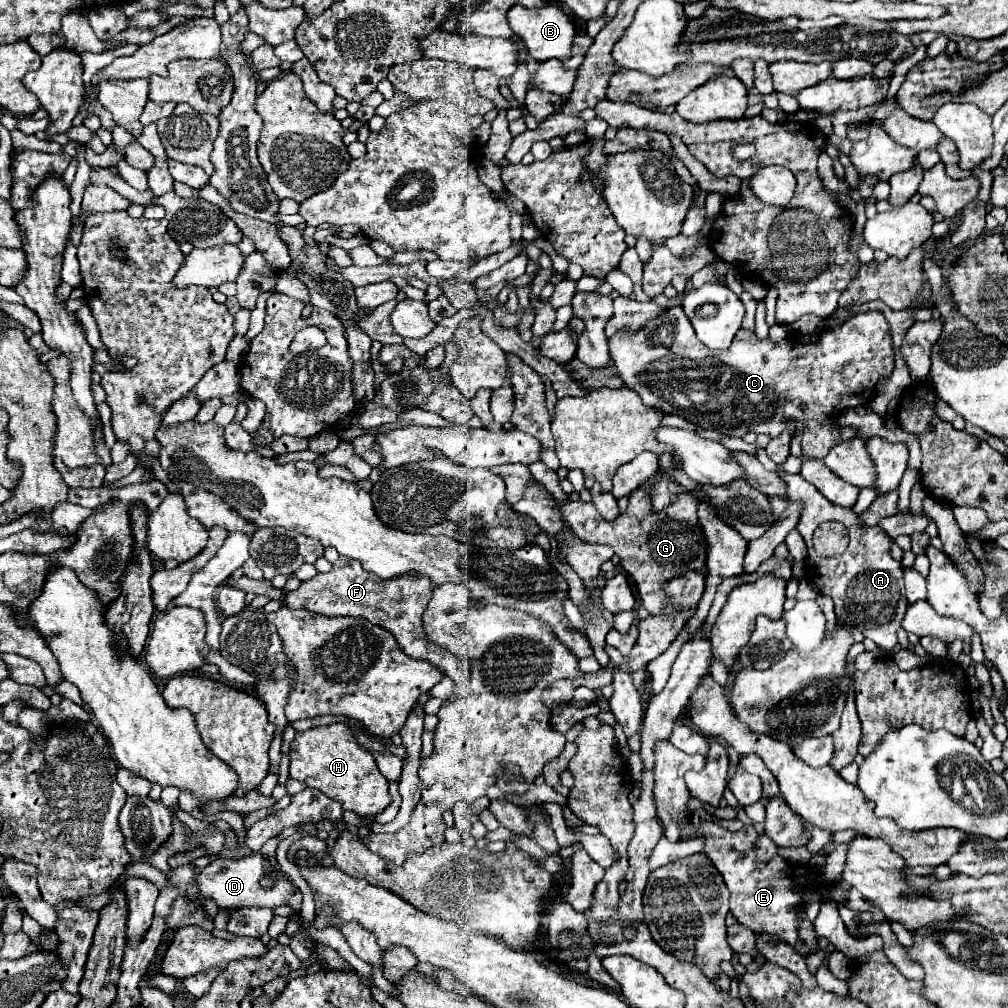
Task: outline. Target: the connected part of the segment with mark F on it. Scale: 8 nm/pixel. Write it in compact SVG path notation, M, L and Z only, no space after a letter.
M339 557L329 573L317 573L313 579L303 581L295 591L285 593L285 605L309 609L313 613L321 613L327 617L351 615L351 617L367 619L383 629L389 629L389 633L395 635L399 647L409 657L423 659L437 665L447 677L453 679L453 683L467 681L469 665L463 663L463 659L459 659L457 655L453 657L453 653L449 653L445 647L429 641L425 635L421 617L427 609L431 593L433 591L429 579L391 579L389 583L377 583L373 575L363 571L361 563L349 557Z

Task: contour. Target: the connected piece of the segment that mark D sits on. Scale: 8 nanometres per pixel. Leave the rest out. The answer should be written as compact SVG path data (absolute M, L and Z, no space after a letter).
M255 853L249 857L243 857L239 861L227 861L227 859L217 859L213 863L209 863L203 873L197 877L197 887L201 891L201 897L209 897L217 903L217 907L221 909L231 909L231 907L277 907L277 905L285 905L287 899L293 895L293 883L287 881L285 877L281 877L279 873L273 875L271 879L275 881L273 889L263 889L259 885L259 879L265 875L265 855L263 853Z

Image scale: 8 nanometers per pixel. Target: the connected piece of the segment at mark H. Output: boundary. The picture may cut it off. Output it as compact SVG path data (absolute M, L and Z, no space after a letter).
M343 723L313 727L297 733L291 743L289 773L293 779L301 779L307 787L323 791L327 797L341 801L343 811L355 811L357 815L377 815L391 803L389 783L379 773L375 757L367 751L353 731Z

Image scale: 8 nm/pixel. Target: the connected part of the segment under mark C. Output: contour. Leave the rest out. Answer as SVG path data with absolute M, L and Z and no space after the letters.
M675 307L667 313L661 313L657 319L651 319L647 327L637 333L619 331L613 335L609 339L609 353L625 387L637 391L645 405L661 407L665 413L681 415L695 425L705 425L705 429L735 437L743 437L747 431L753 431L775 439L785 431L789 421L795 421L795 433L803 433L803 457L809 459L823 459L825 453L833 449L833 443L839 443L835 437L837 431L843 431L841 439L855 437L855 429L839 425L837 419L845 409L869 403L875 395L879 379L889 377L893 371L889 323L881 313L875 311L859 313L833 329L817 331L813 335L797 335L797 341L783 339L781 343L773 343L771 337L759 339L755 329L741 329L729 349L709 351L695 337L695 331L683 309Z

